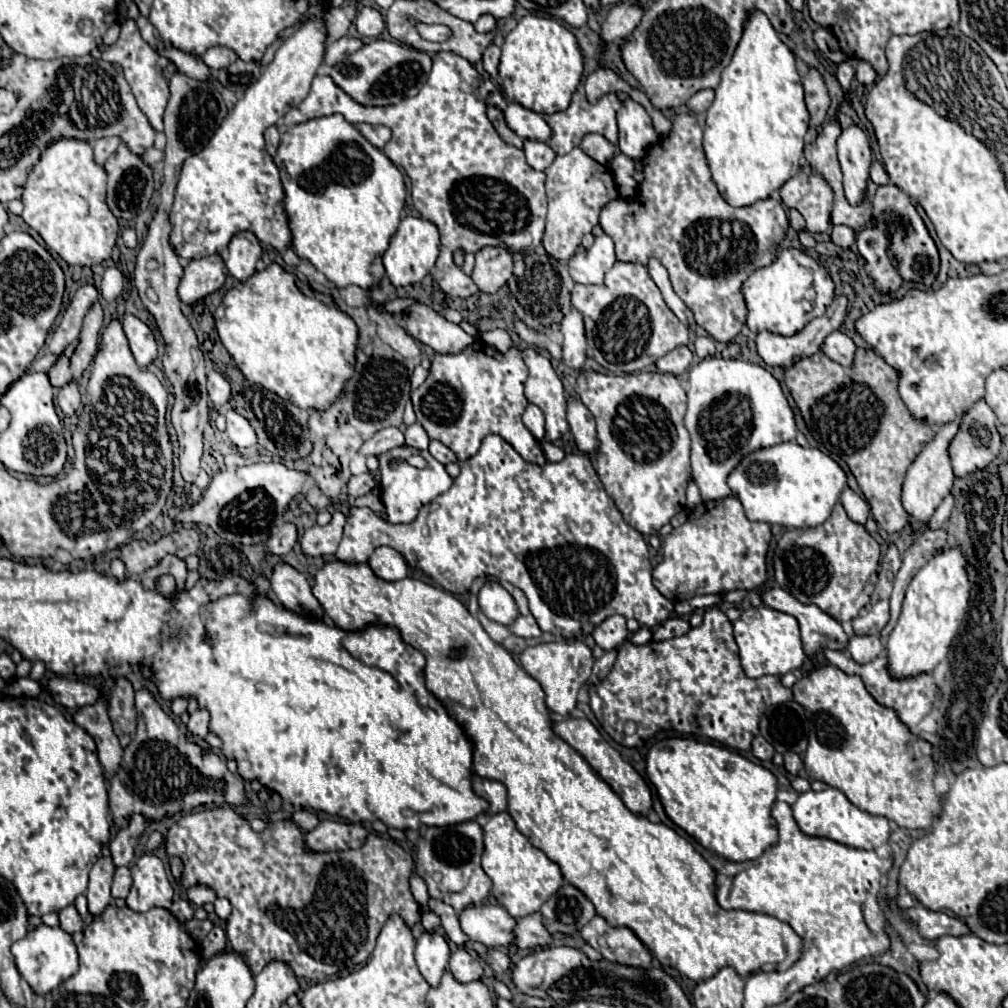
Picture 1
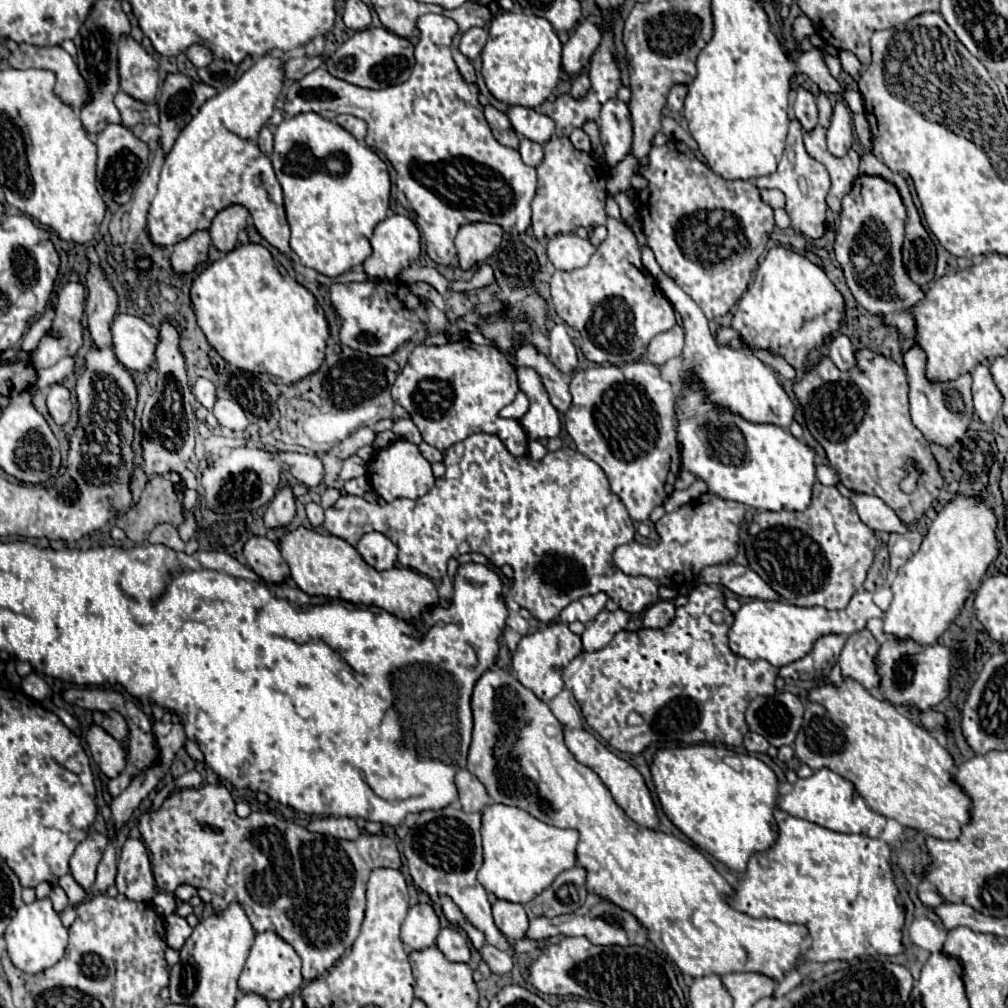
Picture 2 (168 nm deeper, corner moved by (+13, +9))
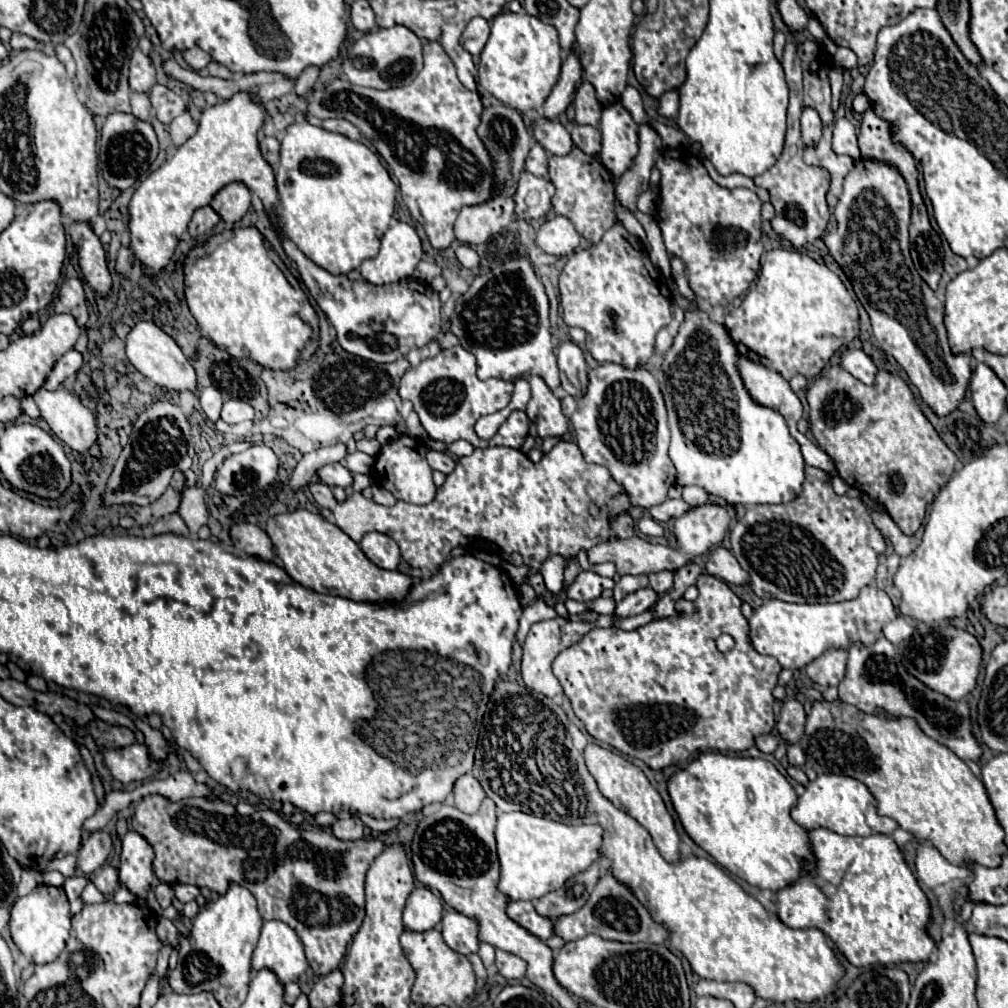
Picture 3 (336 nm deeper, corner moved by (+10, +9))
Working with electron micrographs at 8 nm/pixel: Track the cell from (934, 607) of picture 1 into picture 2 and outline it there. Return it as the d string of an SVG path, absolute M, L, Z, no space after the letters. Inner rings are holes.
M957 493L933 519L919 551L897 571L891 585L893 601L885 611L885 631L899 639L911 637L921 645L935 643L953 623L965 599L981 585L987 567L999 557L997 523L985 499Z

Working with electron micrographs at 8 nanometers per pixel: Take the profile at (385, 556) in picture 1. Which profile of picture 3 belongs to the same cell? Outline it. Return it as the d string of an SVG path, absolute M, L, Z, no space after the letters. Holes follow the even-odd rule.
M366 533L360 541L364 555L382 569L396 569L400 563L400 547L384 533Z

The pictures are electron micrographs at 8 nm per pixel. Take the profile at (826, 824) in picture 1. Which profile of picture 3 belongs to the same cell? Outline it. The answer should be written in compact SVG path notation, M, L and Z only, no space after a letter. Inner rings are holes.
M820 775L814 781L810 781L806 785L804 795L800 795L798 803L792 807L790 815L798 825L806 829L826 827L840 835L862 835L862 837L872 833L890 835L898 825L890 817L880 817L876 813L876 799L868 791L868 787L858 779L846 775Z

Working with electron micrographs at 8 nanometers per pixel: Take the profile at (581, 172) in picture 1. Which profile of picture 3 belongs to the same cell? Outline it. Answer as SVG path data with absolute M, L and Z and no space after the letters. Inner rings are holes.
M572 149L564 157L550 157L550 181L556 187L556 193L552 197L552 213L562 215L572 221L576 231L588 241L588 243L598 243L602 235L616 223L616 197L614 197L614 185L606 183L598 169L590 165L586 155L580 149Z

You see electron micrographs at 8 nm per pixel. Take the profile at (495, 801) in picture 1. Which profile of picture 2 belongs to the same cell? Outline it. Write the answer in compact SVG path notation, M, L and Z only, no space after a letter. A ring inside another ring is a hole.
M461 769L457 771L455 775L455 785L457 785L457 791L459 791L459 803L461 803L461 809L465 813L475 813L475 811L481 811L487 801L489 801L489 795L483 787L483 783L471 775L467 769Z

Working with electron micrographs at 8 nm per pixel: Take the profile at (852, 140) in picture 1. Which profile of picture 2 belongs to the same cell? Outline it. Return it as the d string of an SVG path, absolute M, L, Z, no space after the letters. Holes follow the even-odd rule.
M839 101L833 109L831 127L827 129L827 147L831 155L843 157L853 145L853 119L849 109Z

